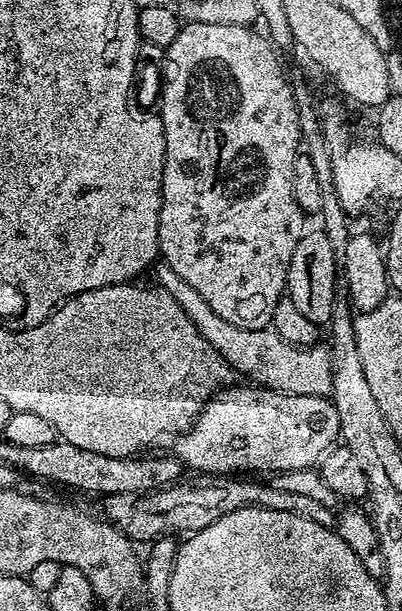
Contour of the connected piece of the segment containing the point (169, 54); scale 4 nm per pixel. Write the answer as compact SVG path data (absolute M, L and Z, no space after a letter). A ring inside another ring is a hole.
M186 21L179 36L165 52L165 85L161 88L159 113L165 137L165 163L163 164L163 184L161 185L161 211L159 212L159 254L182 280L187 280L191 288L196 288L199 296L211 304L213 311L223 316L230 324L240 330L264 330L273 321L275 304L286 293L287 272L291 268L291 255L295 244L307 232L307 216L295 204L295 191L291 188L291 172L301 142L299 112L296 110L295 96L291 82L285 79L285 70L277 59L275 49L264 33L256 34L249 26L235 24L207 24L206 22Z

